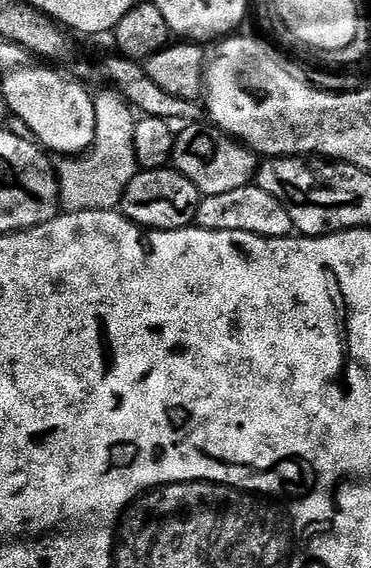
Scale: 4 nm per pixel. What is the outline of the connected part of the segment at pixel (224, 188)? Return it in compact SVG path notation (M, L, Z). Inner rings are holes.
M200 124L185 125L188 127L184 131L181 129L176 135L171 161L175 170L182 176L186 176L186 180L190 180L190 184L194 184L194 188L198 188L201 195L222 196L222 192L234 192L234 188L253 185L258 169L257 155L243 142L237 142L235 138L225 134L219 128L213 128L211 125L208 125L209 127L196 125Z

